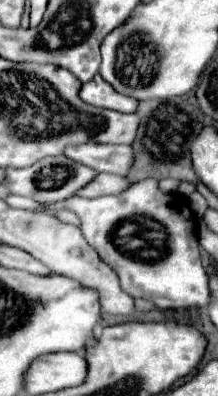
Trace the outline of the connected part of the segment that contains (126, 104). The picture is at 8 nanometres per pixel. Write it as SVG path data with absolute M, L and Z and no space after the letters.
M98 74L82 86L80 98L86 104L98 106L98 108L110 108L116 112L136 112L136 108L138 108L138 102L134 98L114 92L114 88L110 88L110 84L106 84L102 80L102 76L98 76Z

